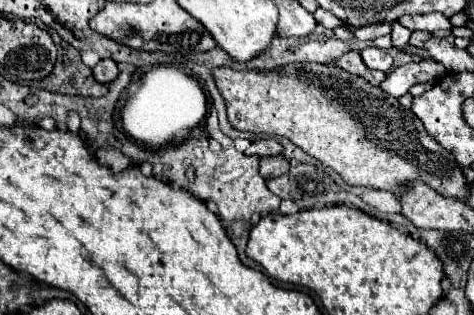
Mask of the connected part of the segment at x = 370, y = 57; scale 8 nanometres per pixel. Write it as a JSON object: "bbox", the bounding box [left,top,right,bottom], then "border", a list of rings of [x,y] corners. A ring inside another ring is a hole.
{"bbox":[362,46,392,72],"border":[[[368,46],[364,48],[362,52],[362,60],[368,68],[372,70],[382,70],[382,72],[388,72],[392,68],[392,56],[386,52],[386,50],[380,50],[380,48],[374,48],[374,46]]]}

